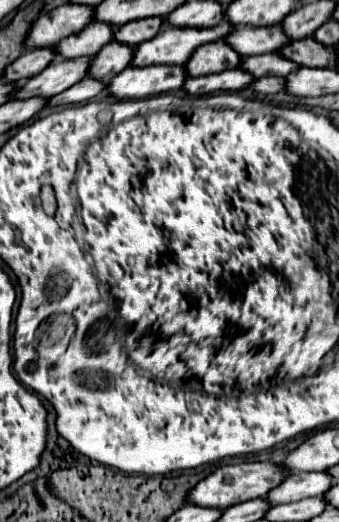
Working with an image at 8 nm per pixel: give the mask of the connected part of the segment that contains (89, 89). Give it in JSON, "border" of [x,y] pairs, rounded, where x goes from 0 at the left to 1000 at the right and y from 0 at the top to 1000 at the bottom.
{"border":[[[251,149],[239,157],[227,157],[227,165],[209,165],[204,172],[145,188],[139,195],[139,207],[156,207],[156,203],[198,203],[198,199],[233,199],[233,195],[251,195],[274,184],[286,184],[298,172],[310,169],[310,157],[292,157],[292,153],[274,153],[274,149]]]}

